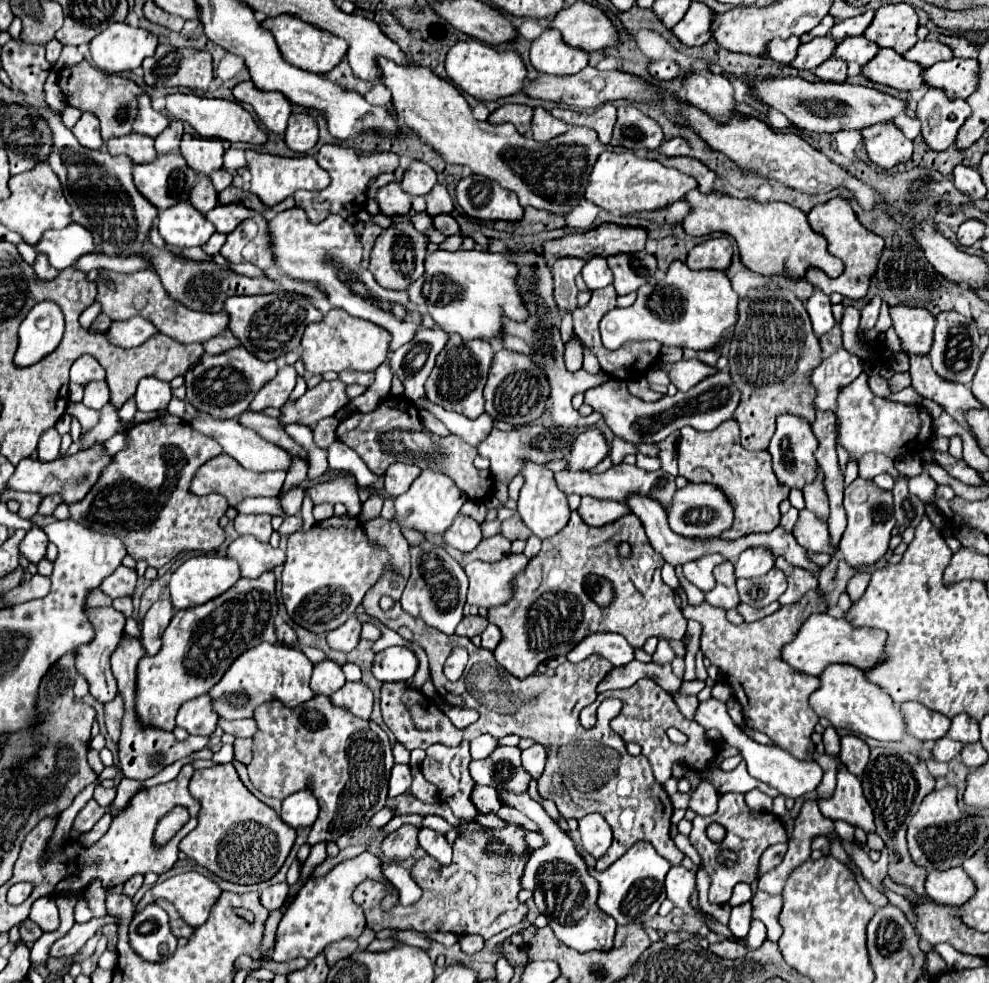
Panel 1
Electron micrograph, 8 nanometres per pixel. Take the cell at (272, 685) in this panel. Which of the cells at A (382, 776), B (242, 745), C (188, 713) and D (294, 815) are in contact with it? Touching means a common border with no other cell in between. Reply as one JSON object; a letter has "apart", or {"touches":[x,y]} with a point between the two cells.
{"A":{"touches":[281,703]},"B":"apart","C":{"touches":[212,706]},"D":"apart"}

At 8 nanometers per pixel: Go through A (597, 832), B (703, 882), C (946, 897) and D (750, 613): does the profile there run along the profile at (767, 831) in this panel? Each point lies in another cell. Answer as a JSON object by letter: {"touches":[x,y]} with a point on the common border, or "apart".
{"A":"apart","B":{"touches":[709,886]},"C":"apart","D":"apart"}

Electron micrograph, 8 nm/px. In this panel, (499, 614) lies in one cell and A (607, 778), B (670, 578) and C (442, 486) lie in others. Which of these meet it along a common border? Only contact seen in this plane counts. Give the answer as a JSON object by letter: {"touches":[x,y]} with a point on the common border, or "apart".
{"A":{"touches":[509,671]},"B":{"touches":[662,579]},"C":"apart"}

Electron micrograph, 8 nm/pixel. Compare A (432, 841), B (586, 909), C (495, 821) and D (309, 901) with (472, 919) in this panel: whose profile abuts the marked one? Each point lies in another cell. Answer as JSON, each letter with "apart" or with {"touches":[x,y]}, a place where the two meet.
{"A":{"touches":[442,863]},"B":{"touches":[523,871]},"C":{"touches":[498,828]},"D":{"touches":[380,899]}}

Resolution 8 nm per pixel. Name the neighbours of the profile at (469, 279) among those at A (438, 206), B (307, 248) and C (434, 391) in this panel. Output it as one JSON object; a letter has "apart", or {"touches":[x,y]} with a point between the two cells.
{"A":"apart","B":{"touches":[413,302]},"C":{"touches":[470,339]}}

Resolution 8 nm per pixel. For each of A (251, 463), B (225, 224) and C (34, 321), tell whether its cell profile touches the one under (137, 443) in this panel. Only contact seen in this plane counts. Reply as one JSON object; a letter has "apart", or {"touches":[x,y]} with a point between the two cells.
{"A":{"touches":[207,435]},"B":"apart","C":"apart"}

